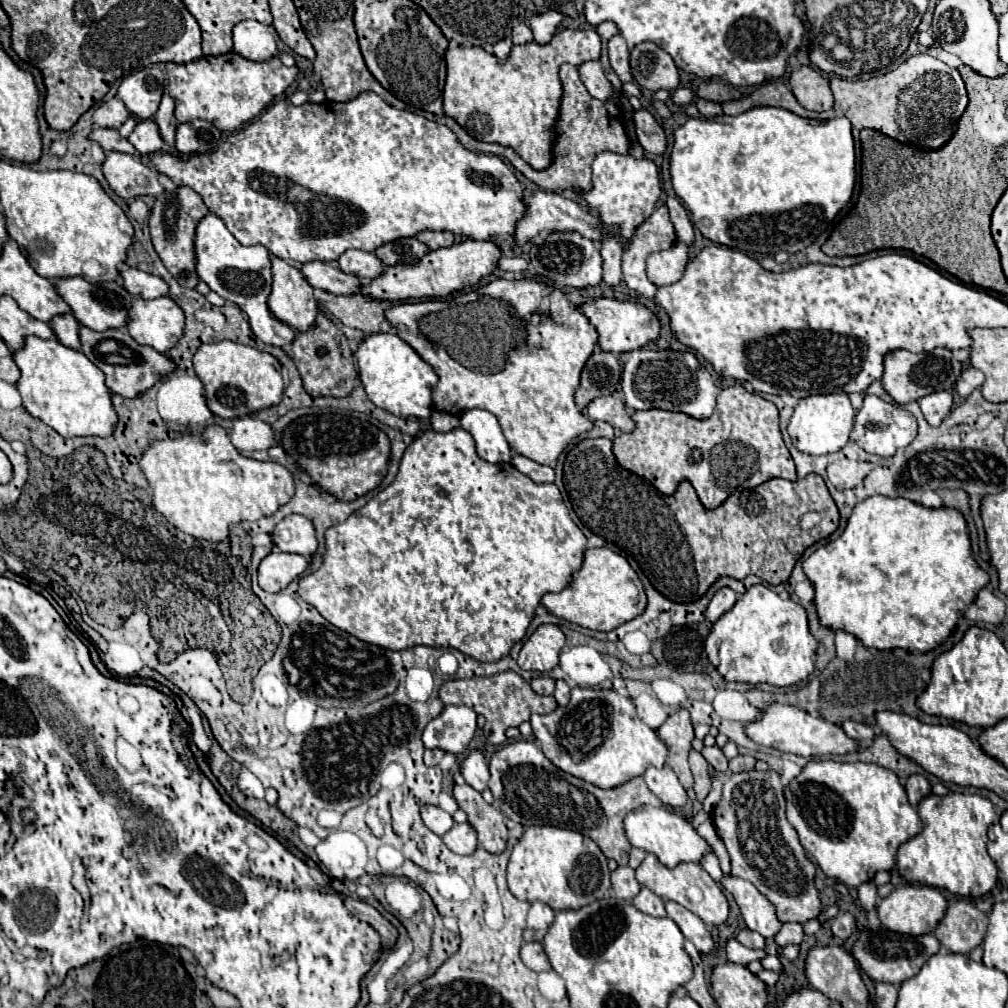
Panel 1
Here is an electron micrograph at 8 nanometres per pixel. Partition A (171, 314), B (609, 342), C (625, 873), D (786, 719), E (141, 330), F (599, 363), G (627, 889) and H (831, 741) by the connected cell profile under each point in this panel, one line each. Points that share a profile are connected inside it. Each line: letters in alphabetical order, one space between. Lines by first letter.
A E
B
C G
D H
F

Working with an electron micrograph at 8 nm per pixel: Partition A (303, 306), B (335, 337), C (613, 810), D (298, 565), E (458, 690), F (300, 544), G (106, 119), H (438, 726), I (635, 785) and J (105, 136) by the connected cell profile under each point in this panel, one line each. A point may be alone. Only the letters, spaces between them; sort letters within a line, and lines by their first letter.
A
B
C I
D
E
F
G
H
J

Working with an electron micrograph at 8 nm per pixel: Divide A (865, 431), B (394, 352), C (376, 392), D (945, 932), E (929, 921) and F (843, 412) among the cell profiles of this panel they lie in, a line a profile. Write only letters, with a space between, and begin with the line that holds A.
A
B C
D
E
F

